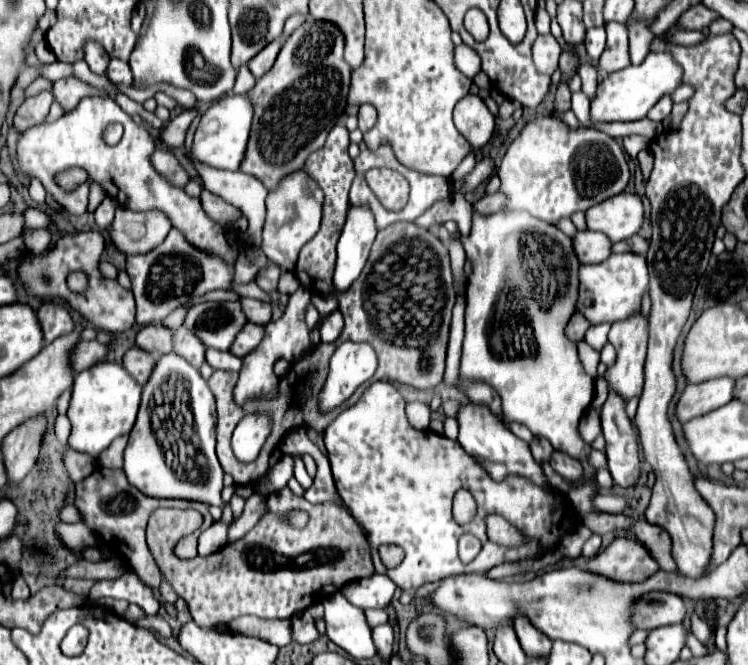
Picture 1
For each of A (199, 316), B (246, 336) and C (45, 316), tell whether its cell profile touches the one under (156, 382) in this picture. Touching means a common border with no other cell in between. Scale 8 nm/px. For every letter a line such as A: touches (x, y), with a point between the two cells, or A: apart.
A: apart
B: apart
C: apart

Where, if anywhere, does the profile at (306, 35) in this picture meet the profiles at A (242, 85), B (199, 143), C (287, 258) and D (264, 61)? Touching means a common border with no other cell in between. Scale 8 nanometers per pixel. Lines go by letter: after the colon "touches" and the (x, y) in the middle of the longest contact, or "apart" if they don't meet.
A: touches (252, 87)
B: touches (249, 129)
C: touches (284, 177)
D: touches (273, 62)

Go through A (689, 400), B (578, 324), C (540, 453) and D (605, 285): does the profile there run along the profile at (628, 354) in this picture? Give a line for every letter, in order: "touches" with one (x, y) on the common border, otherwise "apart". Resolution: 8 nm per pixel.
A: apart
B: apart
C: apart
D: touches (626, 317)

